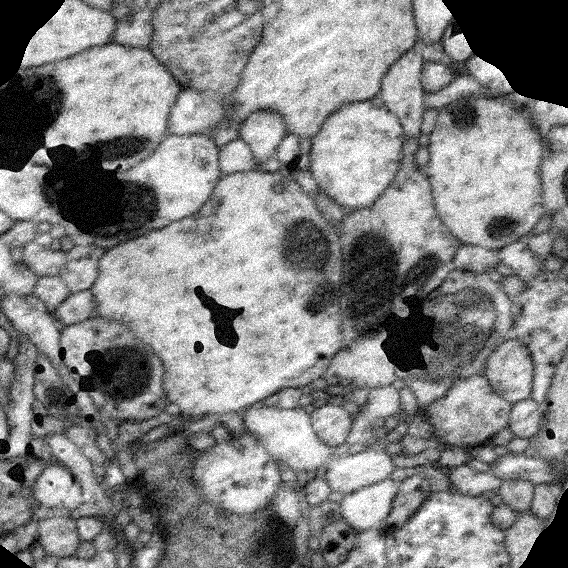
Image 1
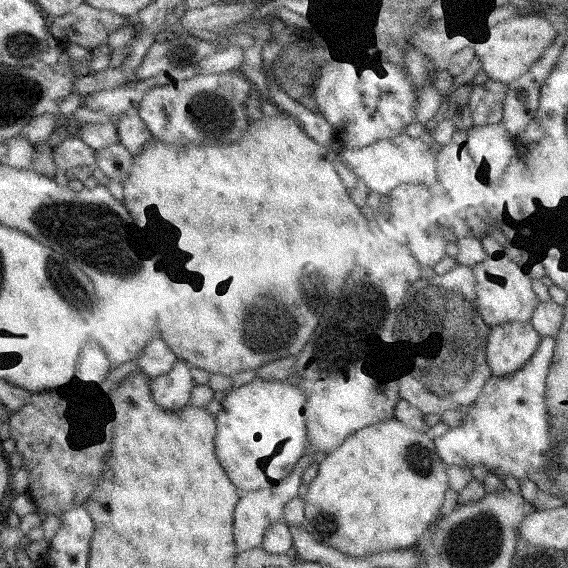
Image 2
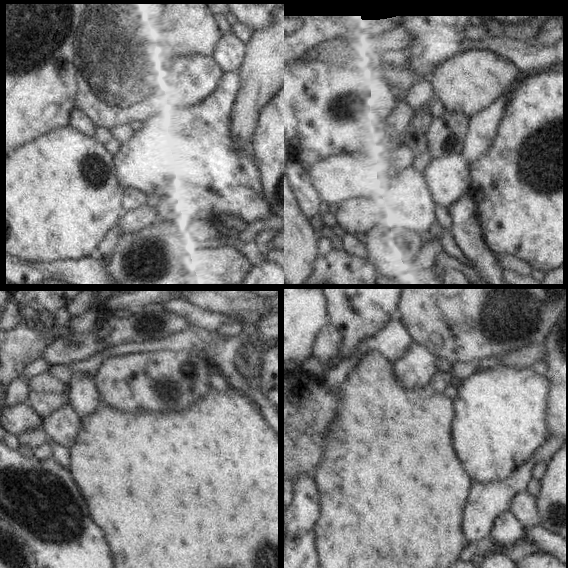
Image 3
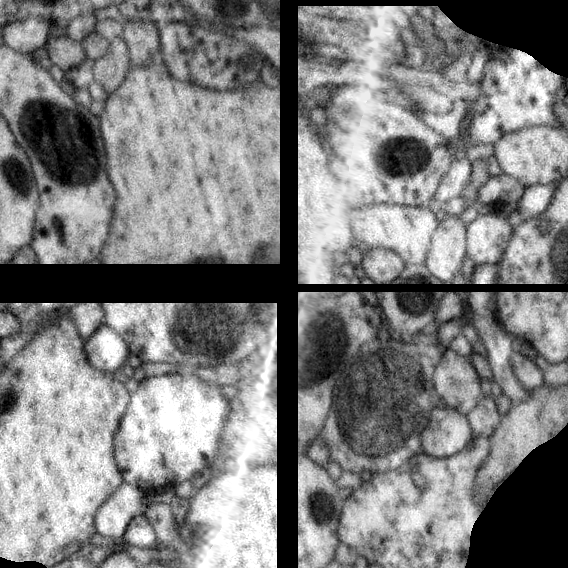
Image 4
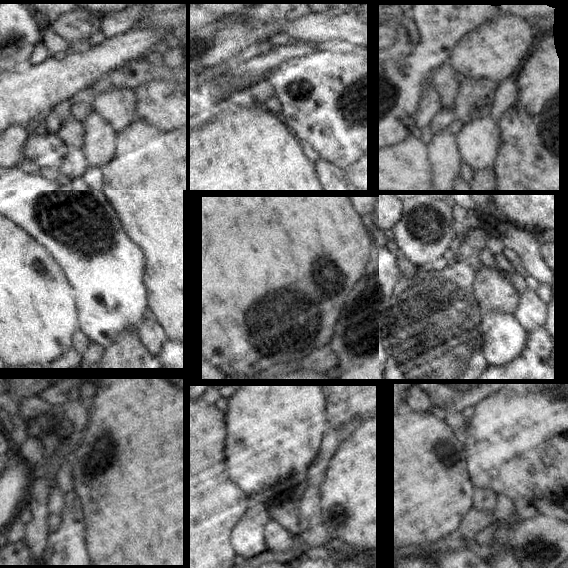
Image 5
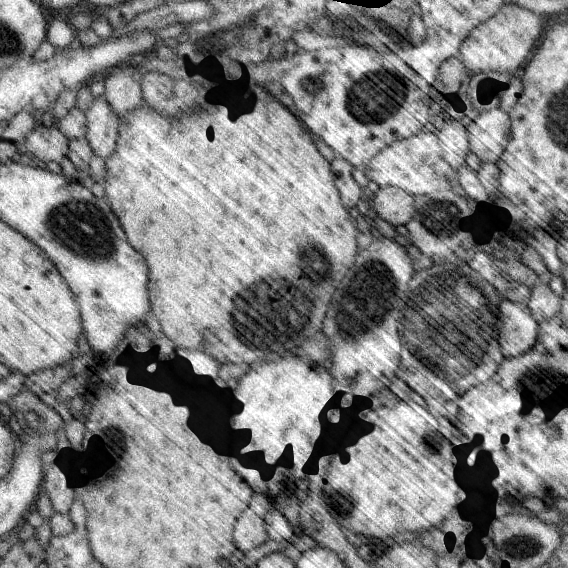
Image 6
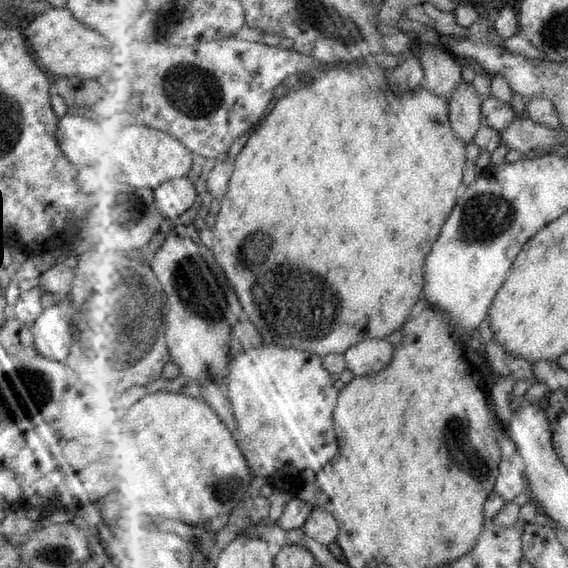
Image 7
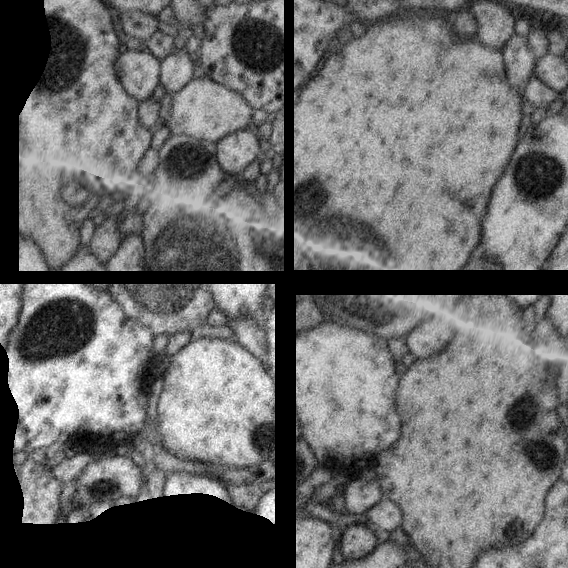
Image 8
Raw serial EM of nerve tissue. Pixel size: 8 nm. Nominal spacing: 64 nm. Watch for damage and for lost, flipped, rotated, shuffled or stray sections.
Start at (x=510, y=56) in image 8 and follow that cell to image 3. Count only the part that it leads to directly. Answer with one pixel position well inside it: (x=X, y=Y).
(x=64, y=427)

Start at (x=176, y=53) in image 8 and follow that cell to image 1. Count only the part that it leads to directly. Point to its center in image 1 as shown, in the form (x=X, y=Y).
(x=346, y=473)

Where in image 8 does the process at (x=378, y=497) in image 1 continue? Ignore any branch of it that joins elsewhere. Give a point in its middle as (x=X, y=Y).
(x=138, y=71)

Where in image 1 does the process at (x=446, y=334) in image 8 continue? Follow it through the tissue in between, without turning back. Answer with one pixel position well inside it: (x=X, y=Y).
(x=263, y=131)

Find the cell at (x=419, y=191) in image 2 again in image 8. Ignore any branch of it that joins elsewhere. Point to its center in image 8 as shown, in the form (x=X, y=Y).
(x=235, y=152)

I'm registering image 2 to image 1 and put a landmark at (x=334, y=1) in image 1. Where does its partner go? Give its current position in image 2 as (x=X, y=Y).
(x=149, y=543)

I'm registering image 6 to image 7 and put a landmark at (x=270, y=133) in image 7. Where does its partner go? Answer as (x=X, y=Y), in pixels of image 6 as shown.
(x=297, y=140)

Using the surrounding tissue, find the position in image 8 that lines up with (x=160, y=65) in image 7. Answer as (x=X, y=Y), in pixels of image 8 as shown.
(x=225, y=18)

